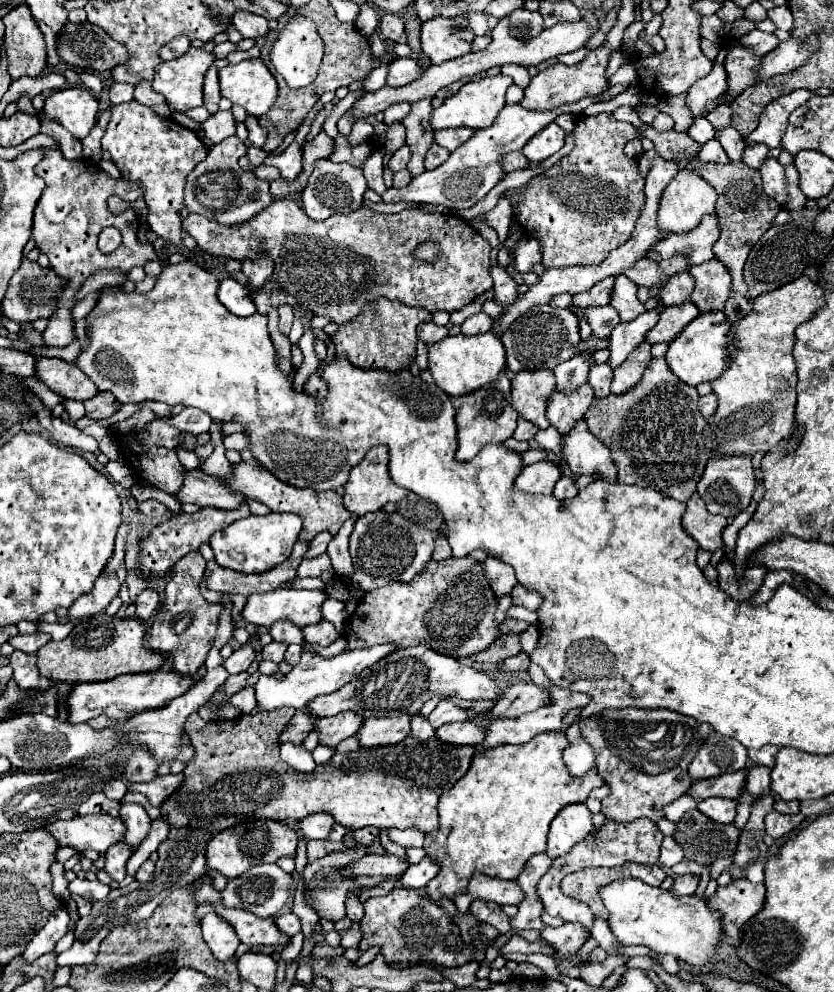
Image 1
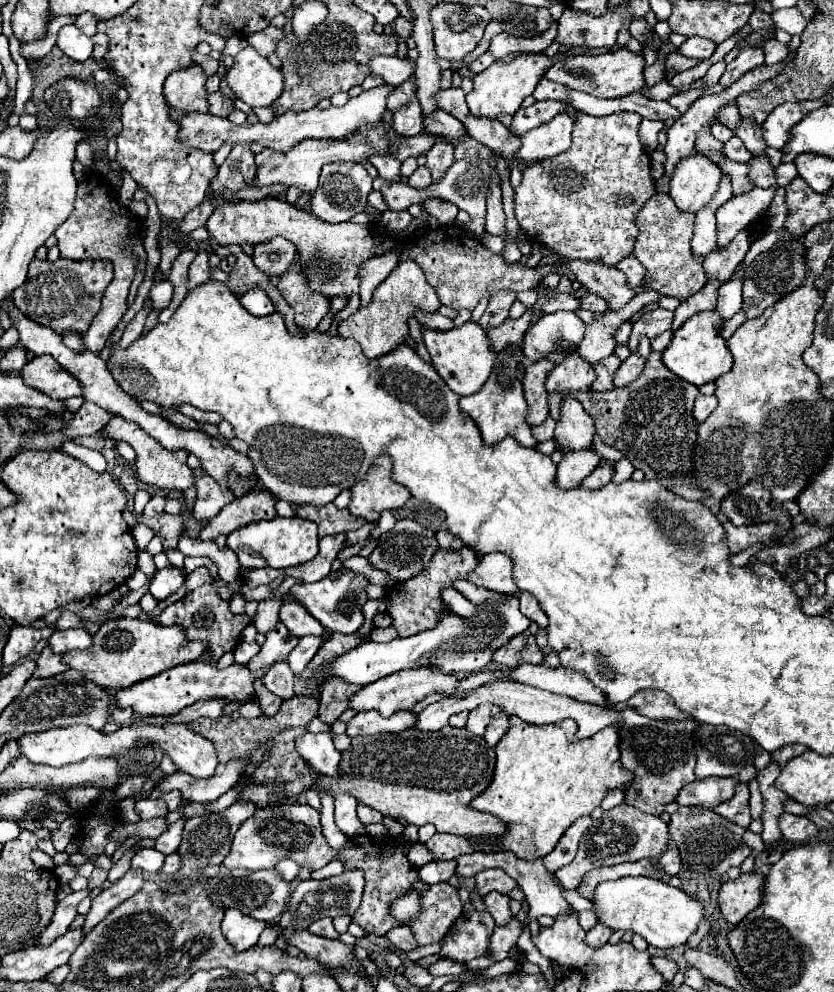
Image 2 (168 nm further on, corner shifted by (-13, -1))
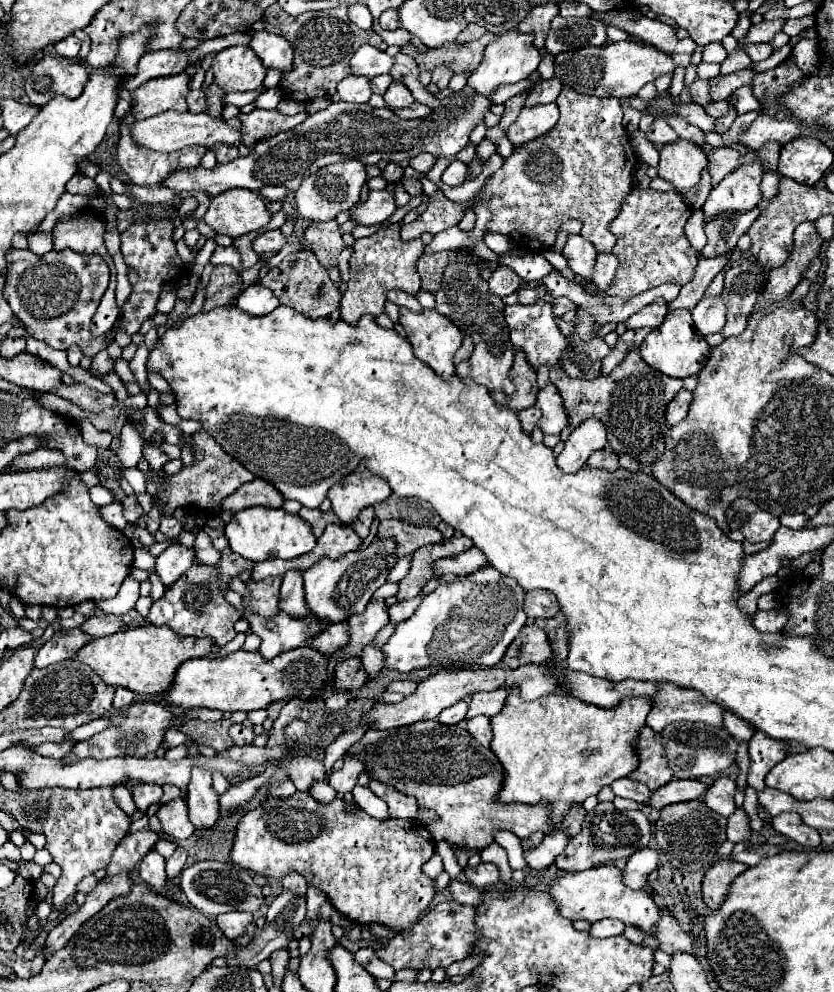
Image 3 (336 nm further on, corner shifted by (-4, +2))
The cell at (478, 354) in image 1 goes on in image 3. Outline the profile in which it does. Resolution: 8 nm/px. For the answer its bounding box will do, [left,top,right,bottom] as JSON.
[399,308,463,380]

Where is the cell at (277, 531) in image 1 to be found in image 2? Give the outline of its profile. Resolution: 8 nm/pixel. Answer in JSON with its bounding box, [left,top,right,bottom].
[228,517,318,569]

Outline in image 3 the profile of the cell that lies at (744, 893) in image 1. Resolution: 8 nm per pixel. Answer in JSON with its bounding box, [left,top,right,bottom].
[703,860,747,910]

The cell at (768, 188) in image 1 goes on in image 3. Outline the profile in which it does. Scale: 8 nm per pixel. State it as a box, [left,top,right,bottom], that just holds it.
[707,148,741,180]

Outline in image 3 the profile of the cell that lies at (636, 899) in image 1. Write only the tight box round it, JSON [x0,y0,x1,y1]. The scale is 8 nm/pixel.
[549,864,663,936]

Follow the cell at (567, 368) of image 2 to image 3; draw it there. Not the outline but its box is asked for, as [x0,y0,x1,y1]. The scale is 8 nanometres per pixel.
[505,300,569,370]

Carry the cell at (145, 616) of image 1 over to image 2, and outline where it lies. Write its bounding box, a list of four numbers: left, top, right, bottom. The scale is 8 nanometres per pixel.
[150,565,186,601]

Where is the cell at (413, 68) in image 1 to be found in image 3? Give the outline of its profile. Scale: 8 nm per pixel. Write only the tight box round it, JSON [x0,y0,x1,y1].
[351,46,393,78]

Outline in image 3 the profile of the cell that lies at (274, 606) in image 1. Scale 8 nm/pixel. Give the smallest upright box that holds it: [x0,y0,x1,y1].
[303,540,395,624]

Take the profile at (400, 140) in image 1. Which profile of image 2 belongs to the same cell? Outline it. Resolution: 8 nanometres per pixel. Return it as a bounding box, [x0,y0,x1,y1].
[394,95,422,137]

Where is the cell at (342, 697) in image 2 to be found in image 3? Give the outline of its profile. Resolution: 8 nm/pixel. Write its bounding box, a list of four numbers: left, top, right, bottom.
[335,658,367,692]

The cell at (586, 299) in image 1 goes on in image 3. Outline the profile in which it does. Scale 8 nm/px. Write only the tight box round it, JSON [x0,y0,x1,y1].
[553,298,577,316]

